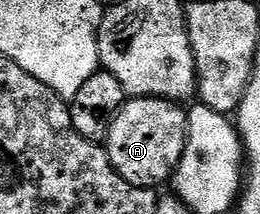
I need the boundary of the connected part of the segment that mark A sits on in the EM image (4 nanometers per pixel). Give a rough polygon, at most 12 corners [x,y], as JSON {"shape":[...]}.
{"shape":[[128,98],[108,133],[114,168],[160,188],[188,143],[166,98]]}

